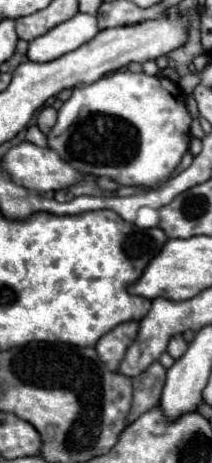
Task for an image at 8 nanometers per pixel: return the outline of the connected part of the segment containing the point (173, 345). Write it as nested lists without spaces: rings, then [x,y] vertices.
[[[173,335],[173,337],[169,339],[167,353],[169,353],[173,359],[179,359],[185,351],[187,351],[187,341],[183,339],[183,335]]]

